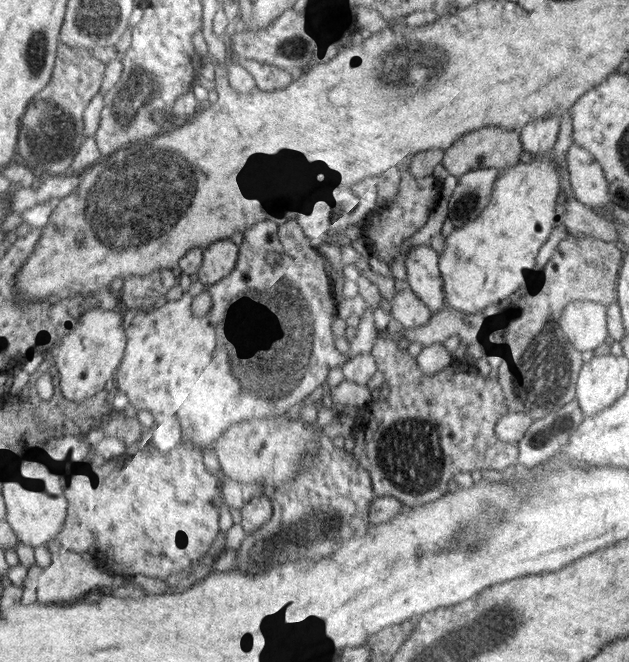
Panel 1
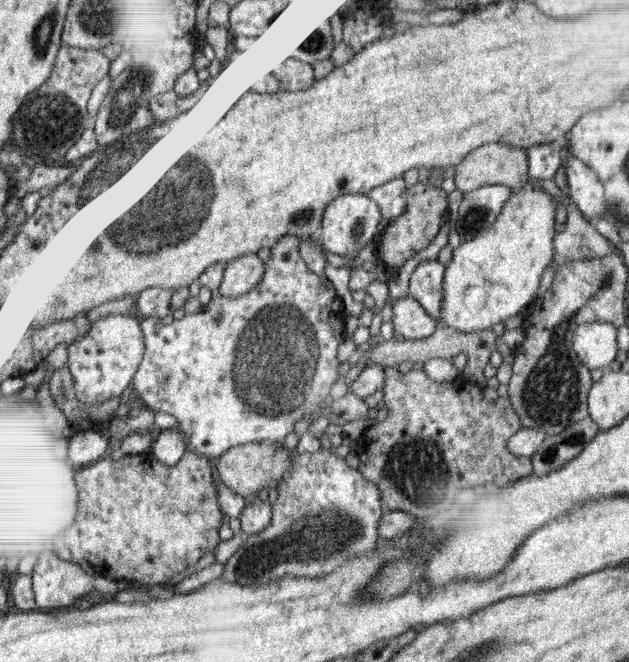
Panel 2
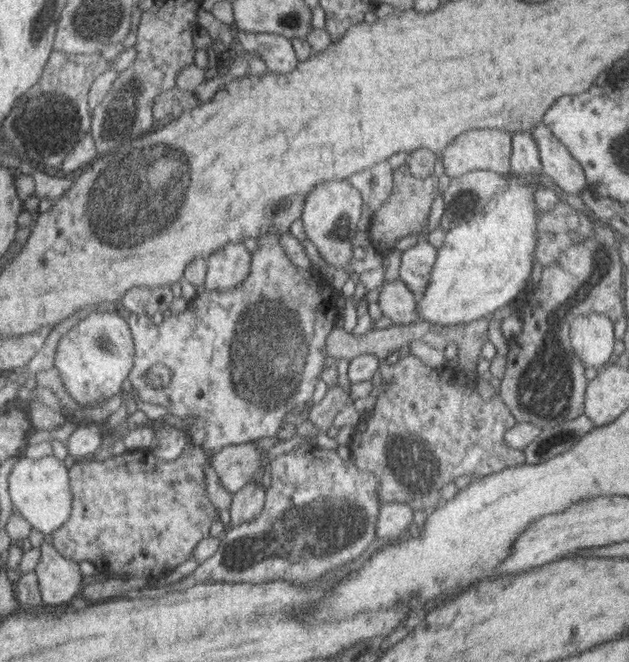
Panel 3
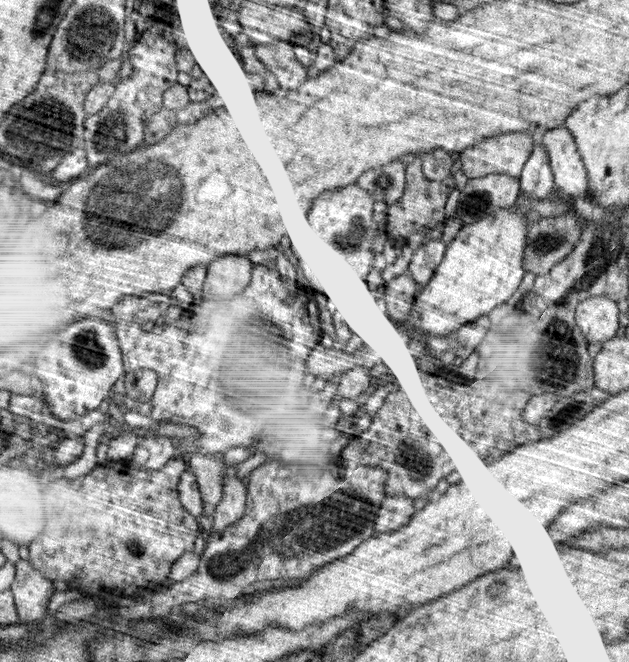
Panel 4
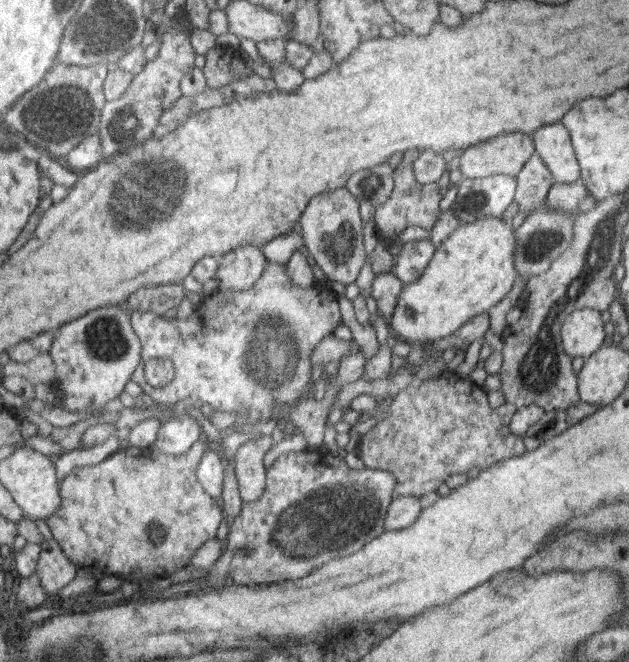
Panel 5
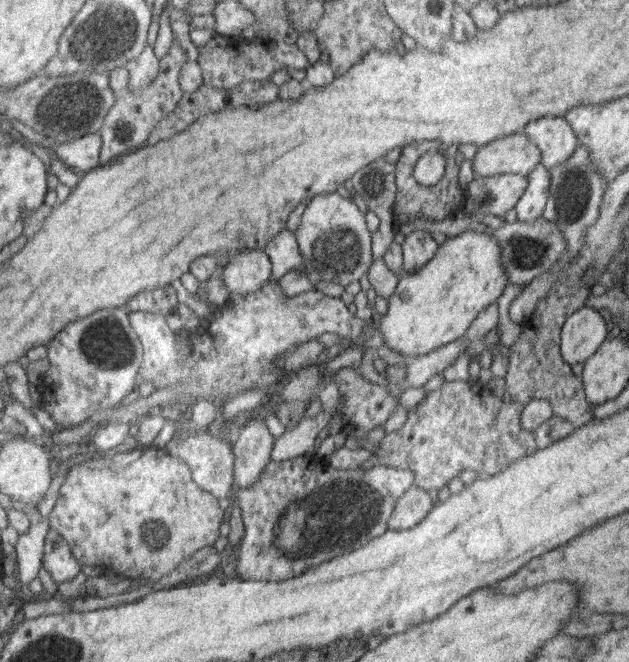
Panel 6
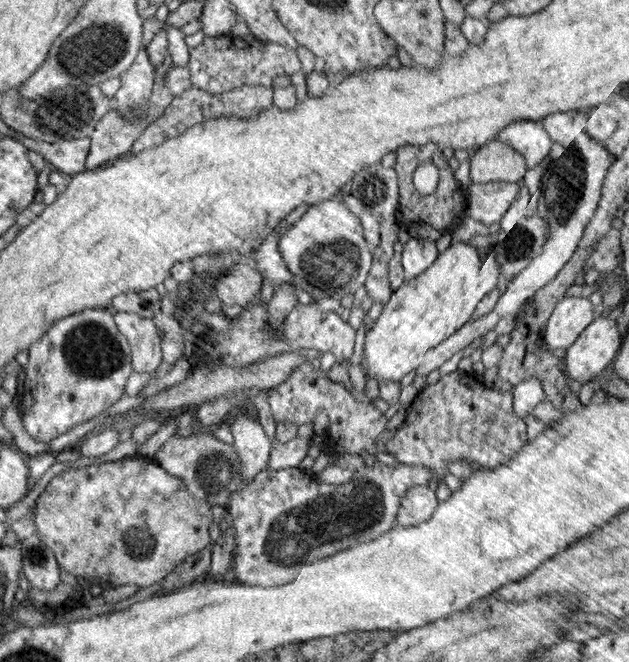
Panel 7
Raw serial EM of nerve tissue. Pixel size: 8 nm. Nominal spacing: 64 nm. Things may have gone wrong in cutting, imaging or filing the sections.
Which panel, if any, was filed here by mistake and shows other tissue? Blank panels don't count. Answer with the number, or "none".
none

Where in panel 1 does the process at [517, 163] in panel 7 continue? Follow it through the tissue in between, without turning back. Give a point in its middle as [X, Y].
[488, 148]

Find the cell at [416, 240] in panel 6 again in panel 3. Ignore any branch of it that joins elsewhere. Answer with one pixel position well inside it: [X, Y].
[417, 262]

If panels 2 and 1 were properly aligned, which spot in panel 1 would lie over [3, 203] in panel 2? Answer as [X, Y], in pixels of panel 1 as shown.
[13, 216]

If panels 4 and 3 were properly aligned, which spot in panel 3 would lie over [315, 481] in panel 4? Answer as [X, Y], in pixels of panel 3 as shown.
[332, 468]

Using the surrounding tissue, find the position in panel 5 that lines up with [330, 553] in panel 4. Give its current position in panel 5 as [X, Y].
[337, 553]

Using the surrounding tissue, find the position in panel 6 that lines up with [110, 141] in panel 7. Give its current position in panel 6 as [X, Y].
[122, 135]

